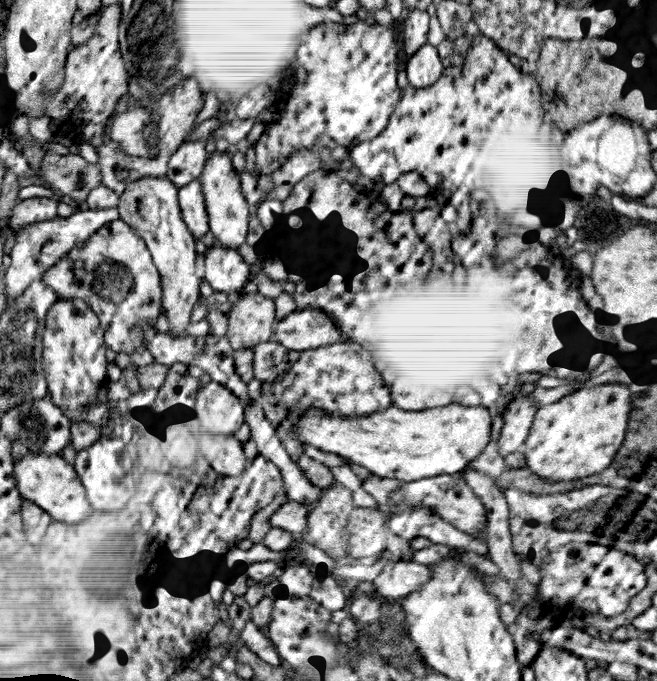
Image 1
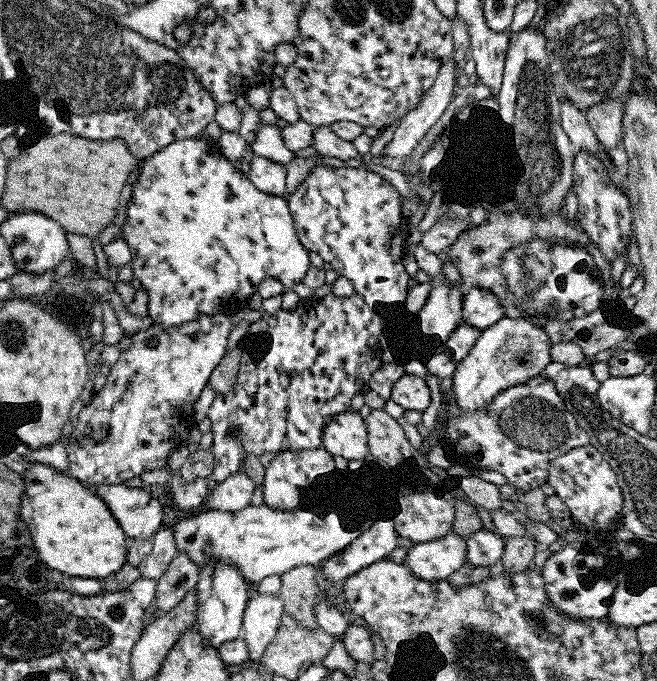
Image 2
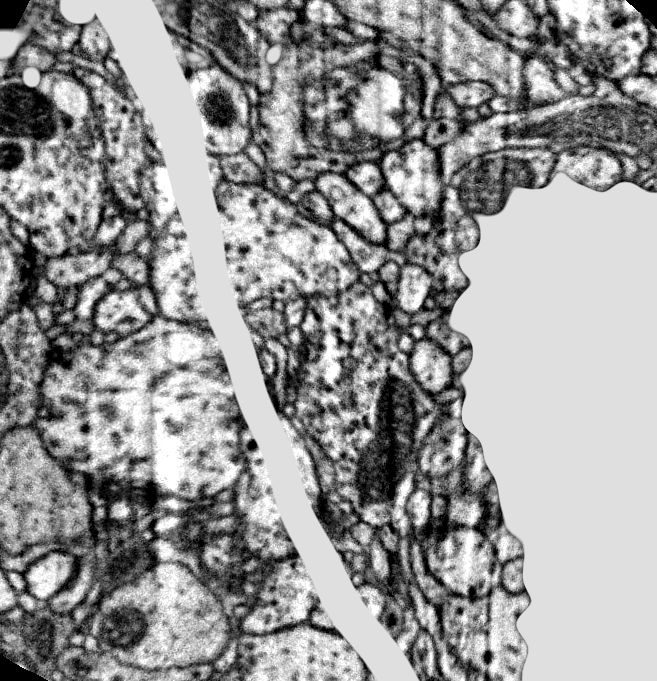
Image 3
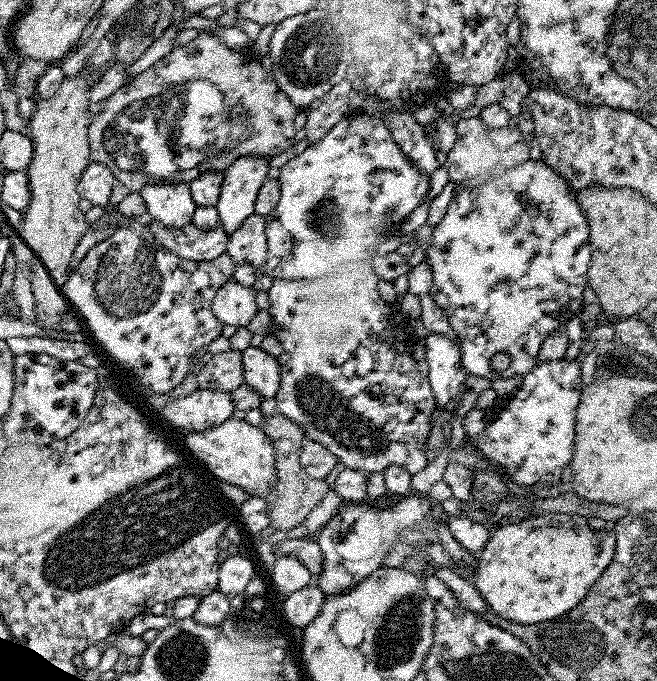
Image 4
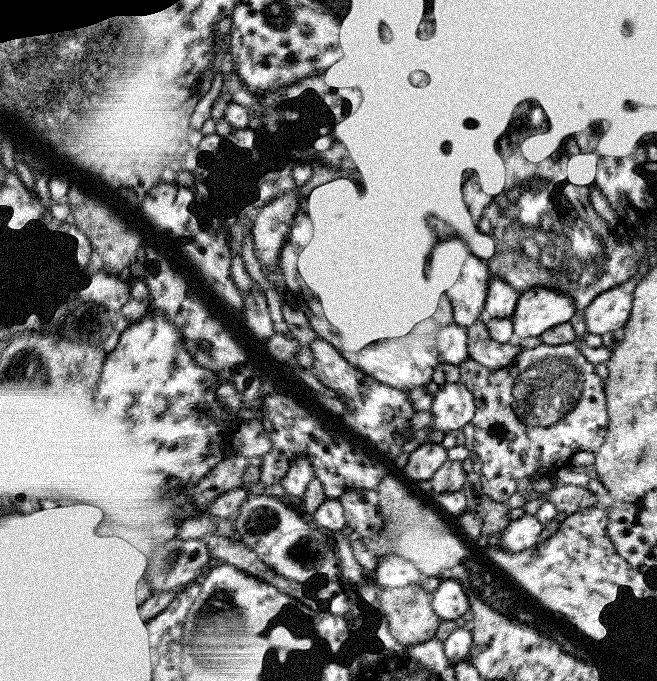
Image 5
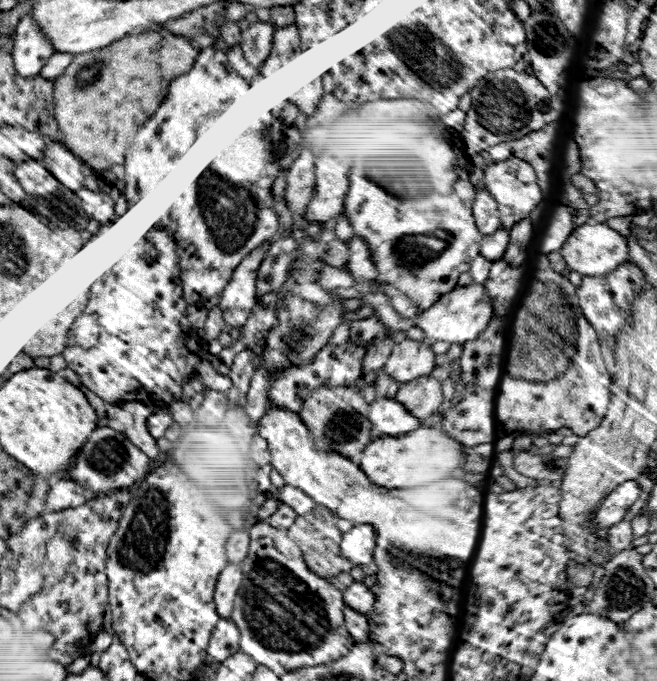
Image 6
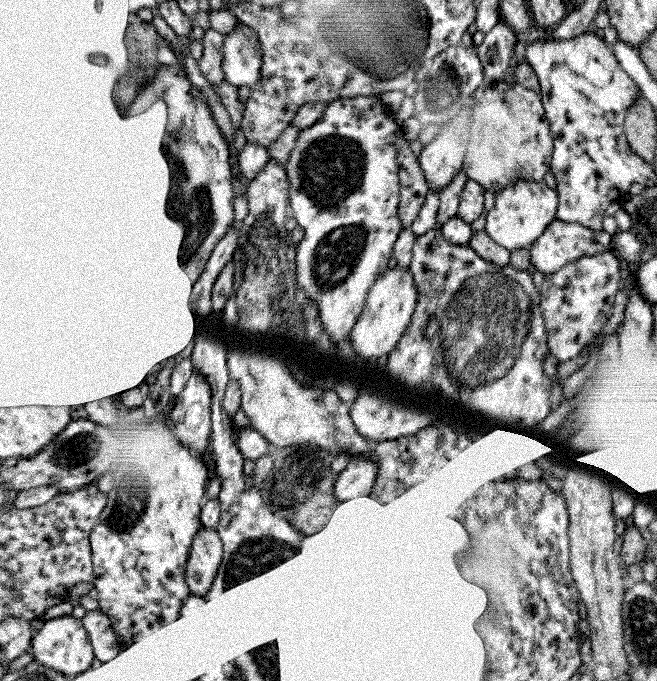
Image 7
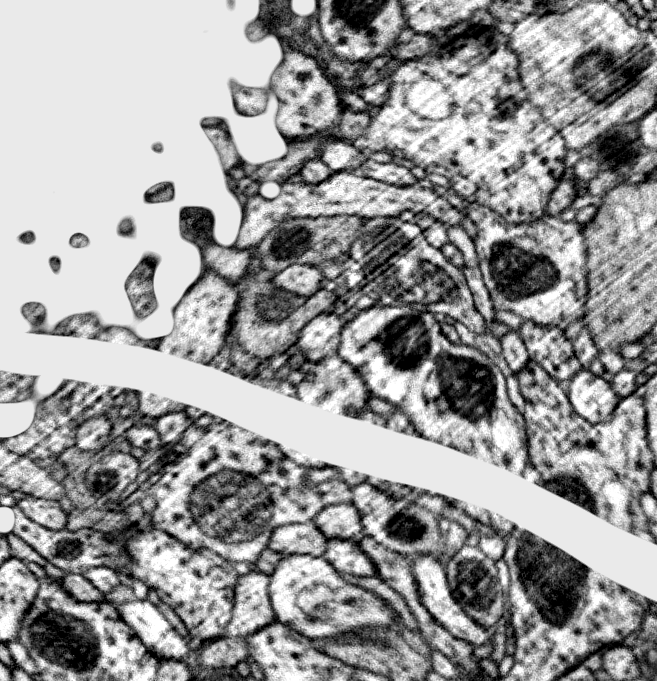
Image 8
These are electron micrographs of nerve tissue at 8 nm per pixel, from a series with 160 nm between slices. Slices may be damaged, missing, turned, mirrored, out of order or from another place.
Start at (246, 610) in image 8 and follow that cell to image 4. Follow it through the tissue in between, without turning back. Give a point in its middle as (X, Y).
(97, 184)

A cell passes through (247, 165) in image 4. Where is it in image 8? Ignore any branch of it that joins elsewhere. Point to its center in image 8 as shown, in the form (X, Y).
(429, 574)

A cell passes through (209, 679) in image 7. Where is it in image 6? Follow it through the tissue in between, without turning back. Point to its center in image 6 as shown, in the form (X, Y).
(225, 640)

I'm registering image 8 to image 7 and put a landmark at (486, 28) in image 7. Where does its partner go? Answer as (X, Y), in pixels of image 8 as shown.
(504, 672)

